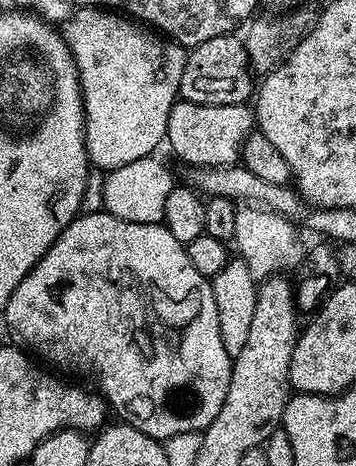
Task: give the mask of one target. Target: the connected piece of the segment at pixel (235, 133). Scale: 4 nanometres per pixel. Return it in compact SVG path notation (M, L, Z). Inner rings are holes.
M180 99L172 106L165 138L175 155L191 167L235 166L244 140L254 131L254 113L247 104L208 105Z

